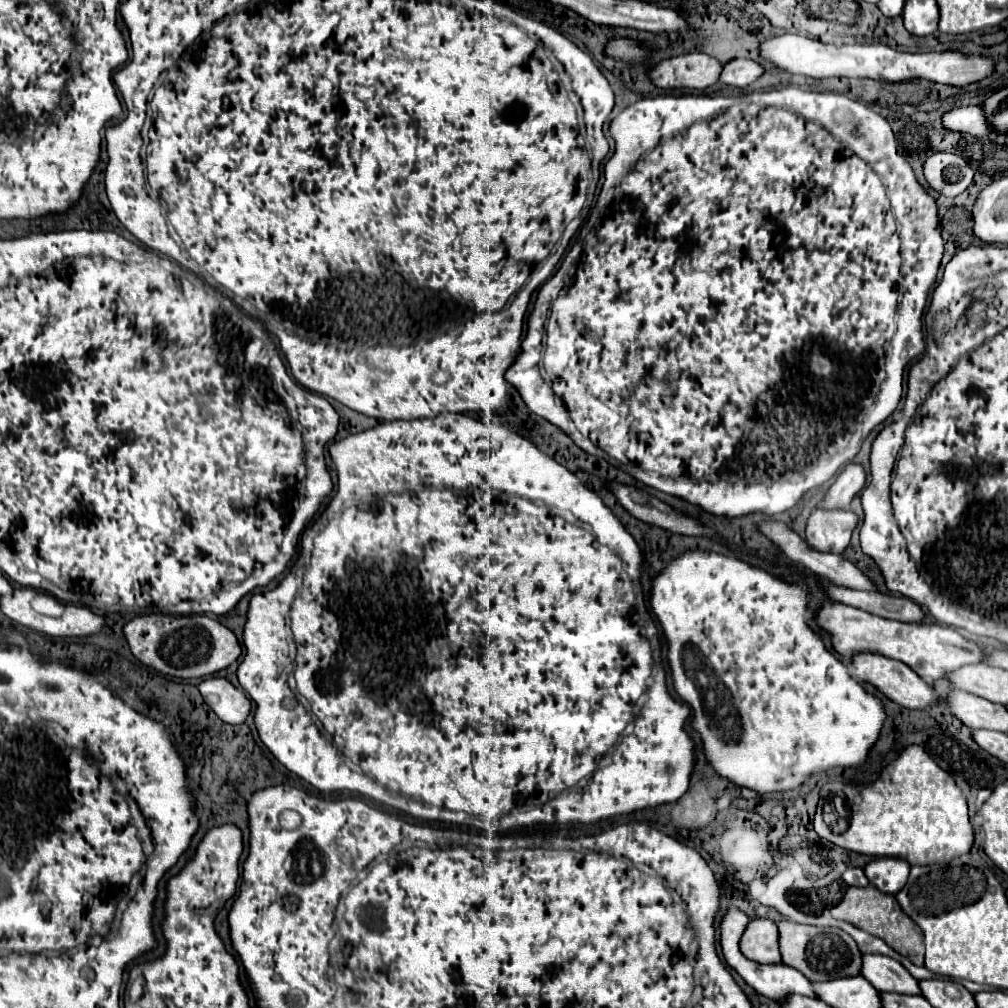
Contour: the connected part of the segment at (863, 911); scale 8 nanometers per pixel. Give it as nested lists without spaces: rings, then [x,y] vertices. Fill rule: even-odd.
[[[865,886],[865,888],[849,888],[843,896],[843,900],[833,906],[831,910],[833,918],[845,920],[855,924],[857,928],[863,928],[865,932],[883,938],[893,950],[897,950],[901,956],[907,956],[913,964],[923,966],[923,956],[925,956],[925,944],[923,944],[923,934],[921,928],[911,922],[911,918],[897,906],[895,896],[879,892],[875,886]]]

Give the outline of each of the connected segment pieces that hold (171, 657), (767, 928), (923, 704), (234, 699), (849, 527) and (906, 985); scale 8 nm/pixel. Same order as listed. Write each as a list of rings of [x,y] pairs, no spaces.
[[[203,614],[135,616],[123,626],[123,634],[137,660],[141,660],[145,666],[155,668],[161,674],[169,674],[175,678],[203,678],[215,674],[241,656],[241,646],[235,634],[221,622],[211,620]]]
[[[755,918],[747,924],[741,936],[741,952],[749,960],[763,962],[763,964],[777,964],[781,962],[779,942],[777,942],[777,926],[769,918]]]
[[[863,652],[853,656],[851,660],[851,672],[857,680],[867,682],[871,686],[875,686],[881,694],[885,694],[889,700],[905,706],[905,708],[913,708],[913,710],[921,710],[927,708],[929,704],[935,702],[935,690],[931,684],[927,684],[923,678],[919,678],[907,664],[893,660],[893,658],[885,658],[885,656],[877,656],[871,652]]]
[[[207,678],[199,684],[205,704],[227,724],[243,724],[249,716],[251,702],[241,688],[235,688],[227,678]]]
[[[819,510],[809,516],[805,540],[817,552],[843,554],[849,546],[851,532],[857,526],[857,516],[851,510]]]
[[[865,954],[861,976],[881,992],[921,994],[917,980],[893,958],[881,954]]]

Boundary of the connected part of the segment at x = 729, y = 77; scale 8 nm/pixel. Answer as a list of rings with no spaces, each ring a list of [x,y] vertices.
[[[737,58],[737,60],[731,60],[723,66],[723,72],[719,76],[719,82],[723,84],[729,84],[729,86],[749,86],[753,84],[759,76],[763,74],[763,68],[761,64],[753,62],[753,60],[745,60],[745,58]]]

